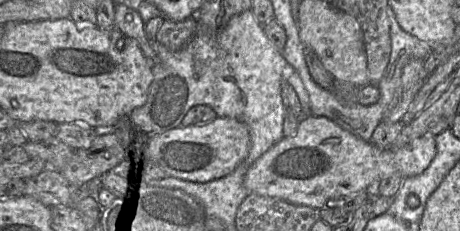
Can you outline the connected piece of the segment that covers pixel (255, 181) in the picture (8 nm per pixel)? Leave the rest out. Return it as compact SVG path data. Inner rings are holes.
M308 116L297 132L283 139L253 163L245 177L250 194L284 199L295 205L322 209L330 202L362 190L374 190L383 178L401 174L405 178L421 174L436 155L435 137L426 134L403 147L380 149L319 116Z

